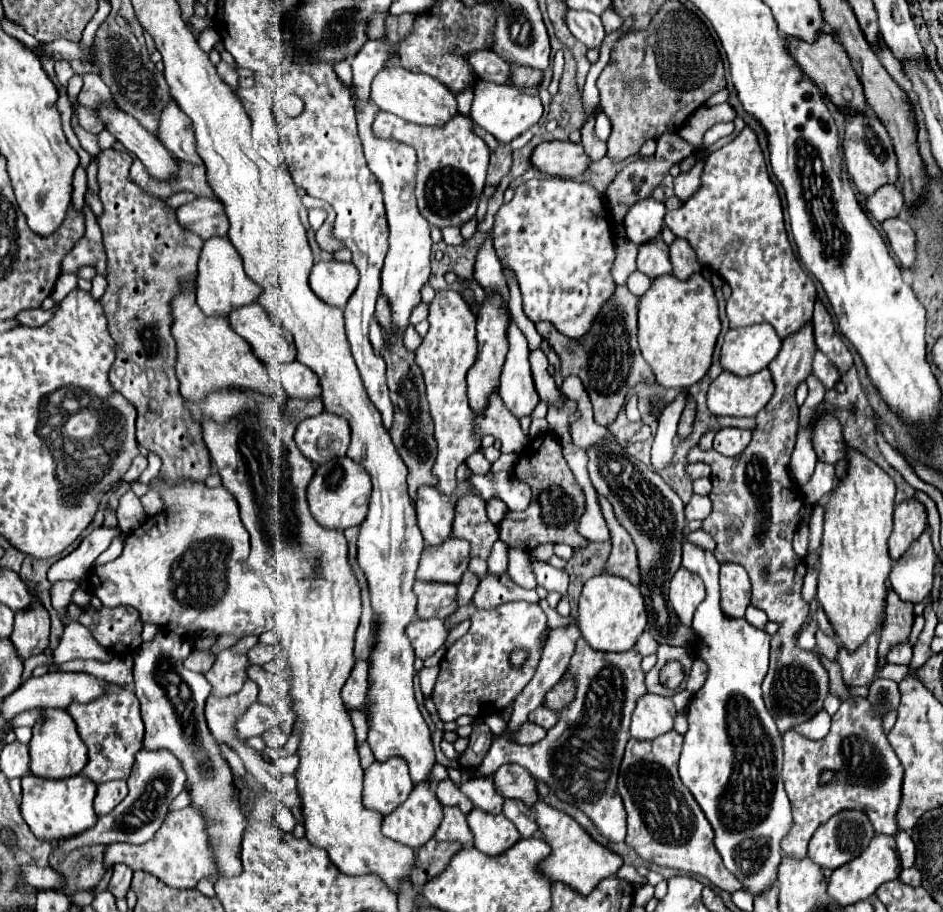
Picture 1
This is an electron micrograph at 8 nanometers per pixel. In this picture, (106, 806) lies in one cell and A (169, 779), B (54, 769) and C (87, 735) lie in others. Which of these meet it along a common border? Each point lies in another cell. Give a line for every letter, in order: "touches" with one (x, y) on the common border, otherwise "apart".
A: touches (119, 802)
B: apart
C: touches (111, 780)

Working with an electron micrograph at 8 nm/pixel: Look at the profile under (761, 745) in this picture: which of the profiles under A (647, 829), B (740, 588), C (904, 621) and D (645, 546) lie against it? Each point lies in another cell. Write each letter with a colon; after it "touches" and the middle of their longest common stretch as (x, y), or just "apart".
A: touches (706, 819)
B: touches (719, 599)
C: apart
D: touches (681, 549)

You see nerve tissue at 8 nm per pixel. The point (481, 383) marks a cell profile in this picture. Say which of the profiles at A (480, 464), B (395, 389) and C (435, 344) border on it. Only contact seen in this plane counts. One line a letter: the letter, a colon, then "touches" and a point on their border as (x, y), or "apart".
A: apart
B: apart
C: touches (468, 371)

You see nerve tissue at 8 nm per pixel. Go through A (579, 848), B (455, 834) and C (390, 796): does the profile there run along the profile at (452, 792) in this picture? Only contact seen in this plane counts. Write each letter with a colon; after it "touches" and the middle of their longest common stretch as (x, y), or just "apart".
A: apart
B: touches (457, 807)
C: apart

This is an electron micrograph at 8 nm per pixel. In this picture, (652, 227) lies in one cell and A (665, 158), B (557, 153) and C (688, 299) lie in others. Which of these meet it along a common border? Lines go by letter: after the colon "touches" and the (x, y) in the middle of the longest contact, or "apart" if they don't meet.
A: touches (632, 206)
B: apart
C: apart

